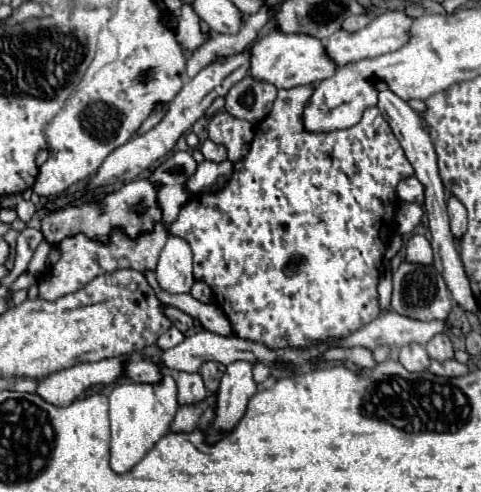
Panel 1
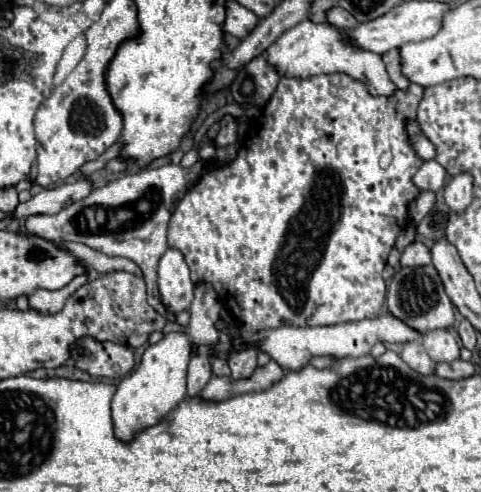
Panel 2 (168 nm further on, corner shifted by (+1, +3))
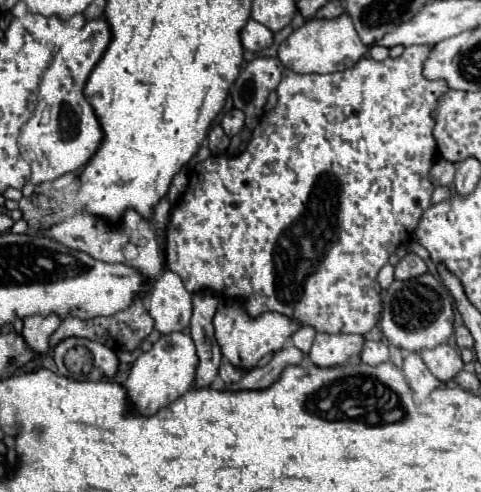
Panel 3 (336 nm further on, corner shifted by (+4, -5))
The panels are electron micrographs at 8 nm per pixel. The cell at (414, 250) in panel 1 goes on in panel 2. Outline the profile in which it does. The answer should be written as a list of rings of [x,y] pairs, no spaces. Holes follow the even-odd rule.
[[[413,242],[401,252],[401,266],[427,266],[431,264],[431,252],[423,242]]]

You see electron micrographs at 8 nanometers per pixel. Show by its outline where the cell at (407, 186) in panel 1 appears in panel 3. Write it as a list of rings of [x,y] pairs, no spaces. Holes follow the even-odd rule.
[[[438,160],[430,168],[430,182],[434,186],[450,186],[454,180],[454,172],[456,172],[456,164],[450,164],[446,160]]]

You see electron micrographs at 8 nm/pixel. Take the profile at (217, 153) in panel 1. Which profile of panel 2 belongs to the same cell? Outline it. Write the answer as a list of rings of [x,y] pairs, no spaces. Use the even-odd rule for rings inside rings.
[[[227,114],[227,116],[223,116],[219,120],[219,124],[221,124],[221,130],[219,130],[217,138],[215,138],[215,144],[217,146],[229,146],[229,144],[233,144],[237,140],[237,120]]]

